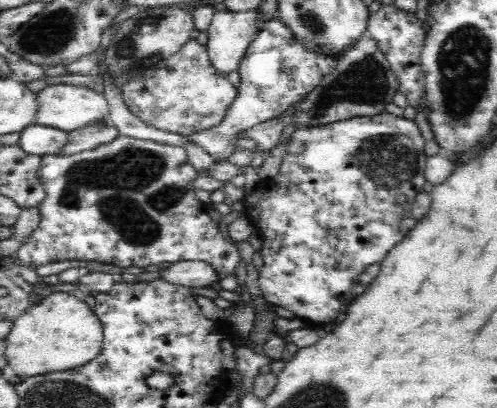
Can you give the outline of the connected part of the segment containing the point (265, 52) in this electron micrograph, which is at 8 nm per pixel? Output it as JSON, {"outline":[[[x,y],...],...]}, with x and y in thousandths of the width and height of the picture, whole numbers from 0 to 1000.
{"outline":[[[555,44],[537,49],[501,110],[479,162],[485,208],[481,240],[469,250],[449,304],[392,326],[384,341],[408,358],[431,392],[449,392],[477,368],[469,358],[475,331],[517,304],[541,299],[573,277],[594,250],[642,213],[644,196],[666,181],[682,137],[642,137],[598,105],[590,81]]]}

